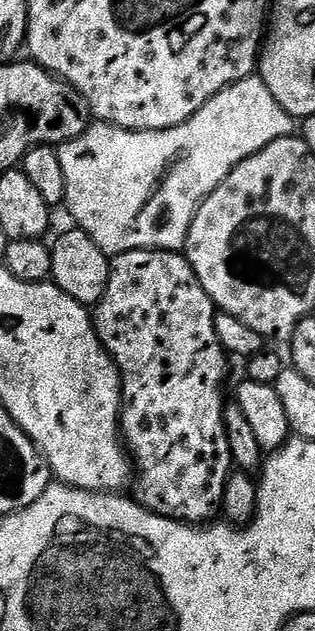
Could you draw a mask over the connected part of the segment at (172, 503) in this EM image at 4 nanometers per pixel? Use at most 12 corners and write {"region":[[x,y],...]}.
{"region":[[180,252],[94,308],[134,499],[200,526],[234,468],[216,304]]}

